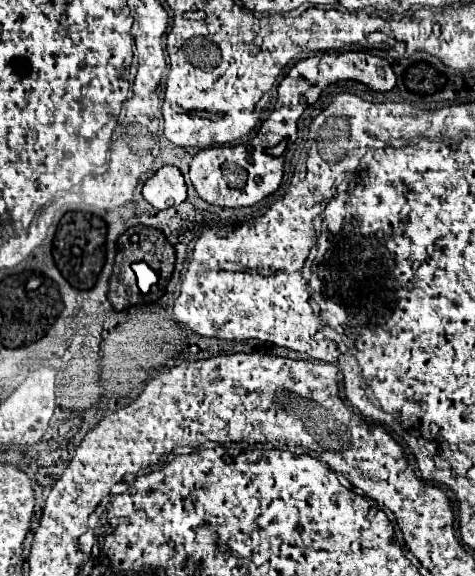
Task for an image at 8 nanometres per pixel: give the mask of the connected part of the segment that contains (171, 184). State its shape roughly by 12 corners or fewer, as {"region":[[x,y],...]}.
{"region":[[176,167],[148,177],[144,199],[156,209],[180,205],[186,183]]}

